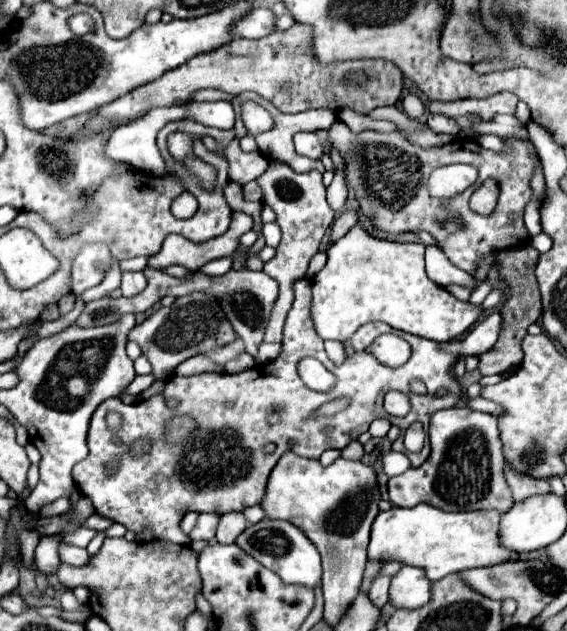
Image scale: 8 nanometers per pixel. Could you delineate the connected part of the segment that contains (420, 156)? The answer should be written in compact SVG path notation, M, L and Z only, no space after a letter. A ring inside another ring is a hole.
M335 120L327 130L327 142L331 148L337 148L345 160L345 180L355 190L355 196L361 204L361 214L367 216L375 228L387 234L425 230L437 238L447 258L469 274L475 272L477 262L485 254L513 248L527 240L523 210L531 200L529 180L531 170L535 168L535 162L529 156L533 150L529 142L505 140L507 146L515 150L515 154L495 154L485 148L471 152L471 140L453 140L449 146L441 148L419 148L411 144L401 132L383 134L365 130L361 134L353 134L341 120ZM445 164L471 164L479 172L477 182L467 188L467 192L457 196L457 206L451 200L431 198L427 192L429 174ZM487 178L495 178L499 182L501 194L495 212L491 216L481 216L469 208L469 198Z

